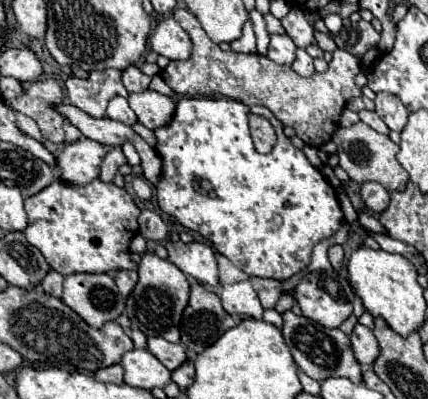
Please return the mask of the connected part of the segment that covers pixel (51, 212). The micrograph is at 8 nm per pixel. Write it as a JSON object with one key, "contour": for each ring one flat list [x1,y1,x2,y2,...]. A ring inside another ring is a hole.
{"contour":[[55,180,39,194,25,200,29,226,27,240,41,250,51,268,63,276,69,274,105,274,115,270,137,270,131,260,129,244,139,230,139,206,135,198,113,182,93,180,85,186,69,186]]}

